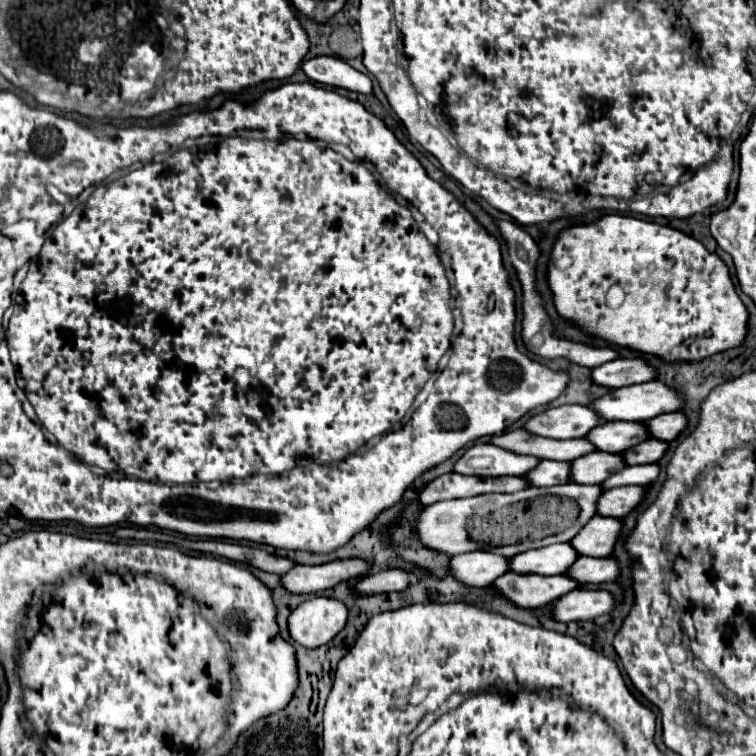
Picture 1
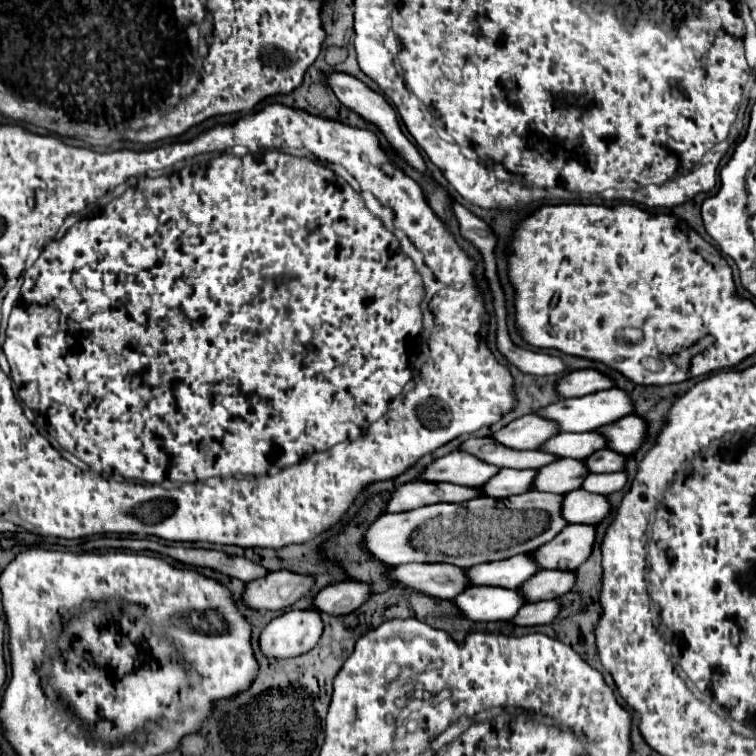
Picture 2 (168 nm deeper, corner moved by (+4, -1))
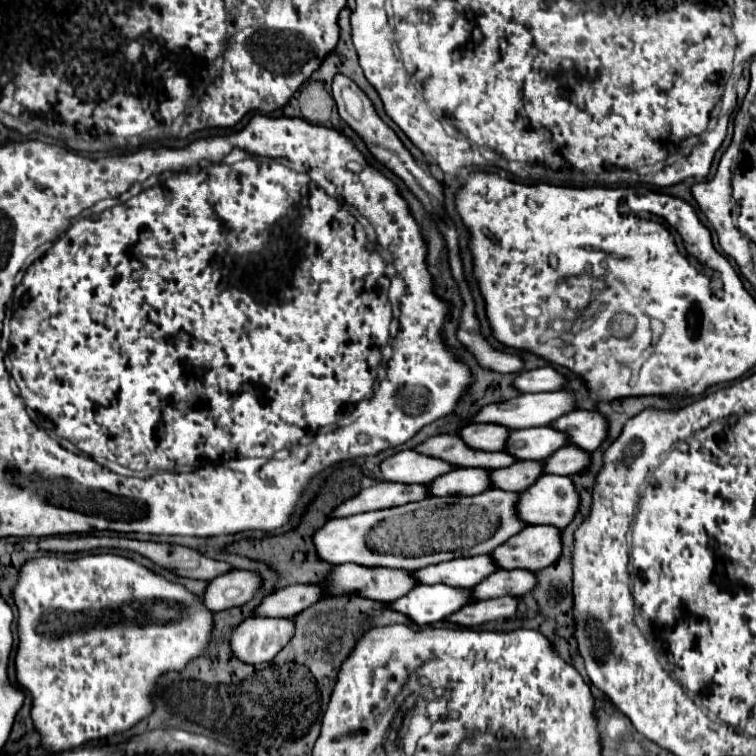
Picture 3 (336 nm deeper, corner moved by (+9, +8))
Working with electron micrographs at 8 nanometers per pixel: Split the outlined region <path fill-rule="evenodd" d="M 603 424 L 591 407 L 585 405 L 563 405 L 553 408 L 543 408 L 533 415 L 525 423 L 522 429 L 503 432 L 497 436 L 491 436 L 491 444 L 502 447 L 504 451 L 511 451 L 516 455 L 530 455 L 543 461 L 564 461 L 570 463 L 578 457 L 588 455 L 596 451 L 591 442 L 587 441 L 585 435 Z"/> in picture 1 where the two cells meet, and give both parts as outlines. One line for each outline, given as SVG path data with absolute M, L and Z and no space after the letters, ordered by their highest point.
M571 404L541 409L523 425L522 429L539 437L571 440L585 438L593 427L601 424L601 418L591 407Z
M515 429L491 436L491 444L502 447L516 455L530 455L543 461L564 461L570 463L578 457L596 451L586 438L555 440L531 435L524 429Z

